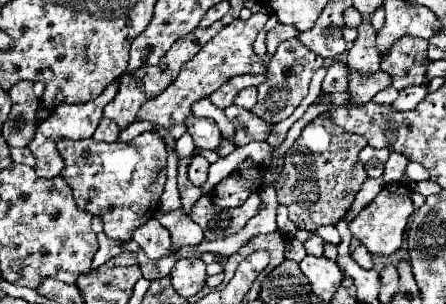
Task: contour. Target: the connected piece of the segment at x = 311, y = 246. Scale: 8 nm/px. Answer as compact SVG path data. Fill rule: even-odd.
M310 235L306 241L304 241L304 249L308 255L316 255L316 257L322 257L324 255L324 239L318 237L318 235Z

